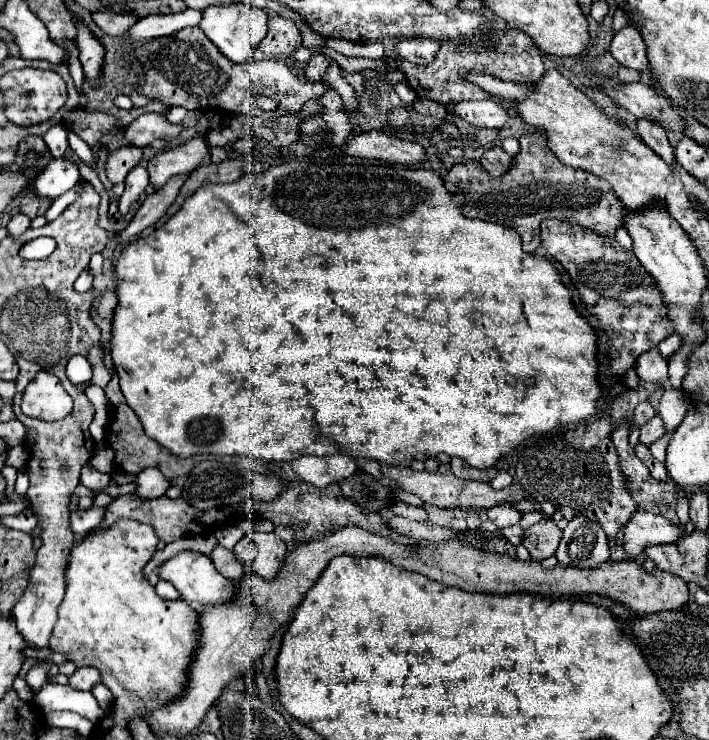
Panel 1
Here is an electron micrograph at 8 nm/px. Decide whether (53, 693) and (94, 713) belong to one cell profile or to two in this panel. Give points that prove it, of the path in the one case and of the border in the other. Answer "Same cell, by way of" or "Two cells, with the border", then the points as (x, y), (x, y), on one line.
Same cell, by way of (74, 701)

